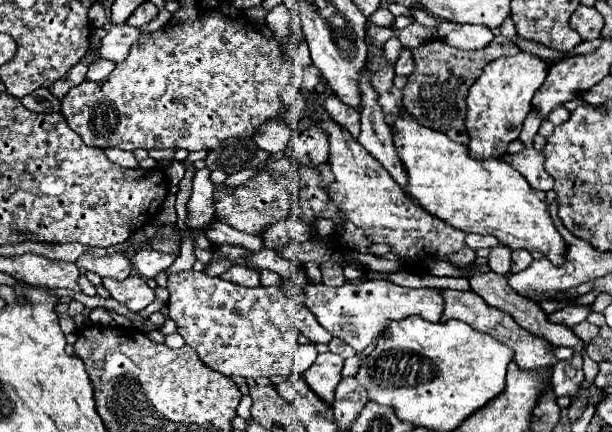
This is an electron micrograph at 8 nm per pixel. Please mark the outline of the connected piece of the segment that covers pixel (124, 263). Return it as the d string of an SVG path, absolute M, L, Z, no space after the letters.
M84 254L76 262L76 266L82 268L82 270L94 272L100 278L114 278L118 282L126 280L132 272L132 266L130 266L128 258L122 256L122 254L112 254L112 256L104 256L104 258L92 258L90 254Z

